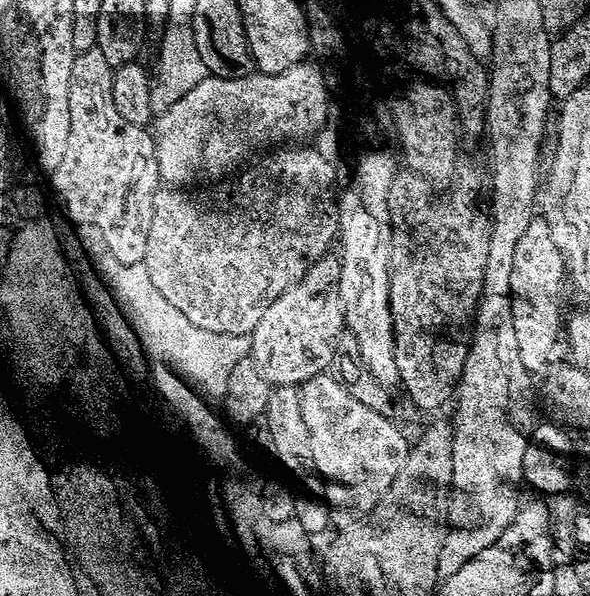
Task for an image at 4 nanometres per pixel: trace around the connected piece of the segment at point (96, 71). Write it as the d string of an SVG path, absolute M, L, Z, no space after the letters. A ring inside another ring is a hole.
M98 47L73 56L68 88L70 135L66 151L62 151L62 163L50 175L50 193L52 189L57 207L74 224L97 229L100 241L114 259L138 264L146 255L154 195L161 188L162 178L160 168L150 163L153 134L145 126L133 126L118 115L111 93L113 70Z

